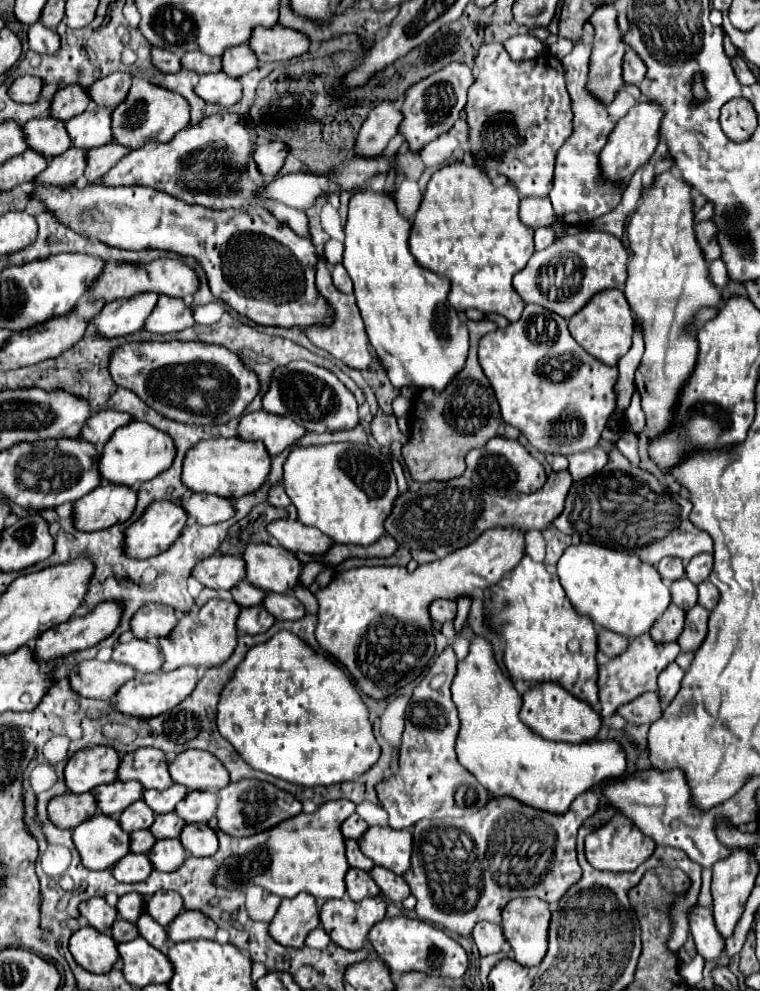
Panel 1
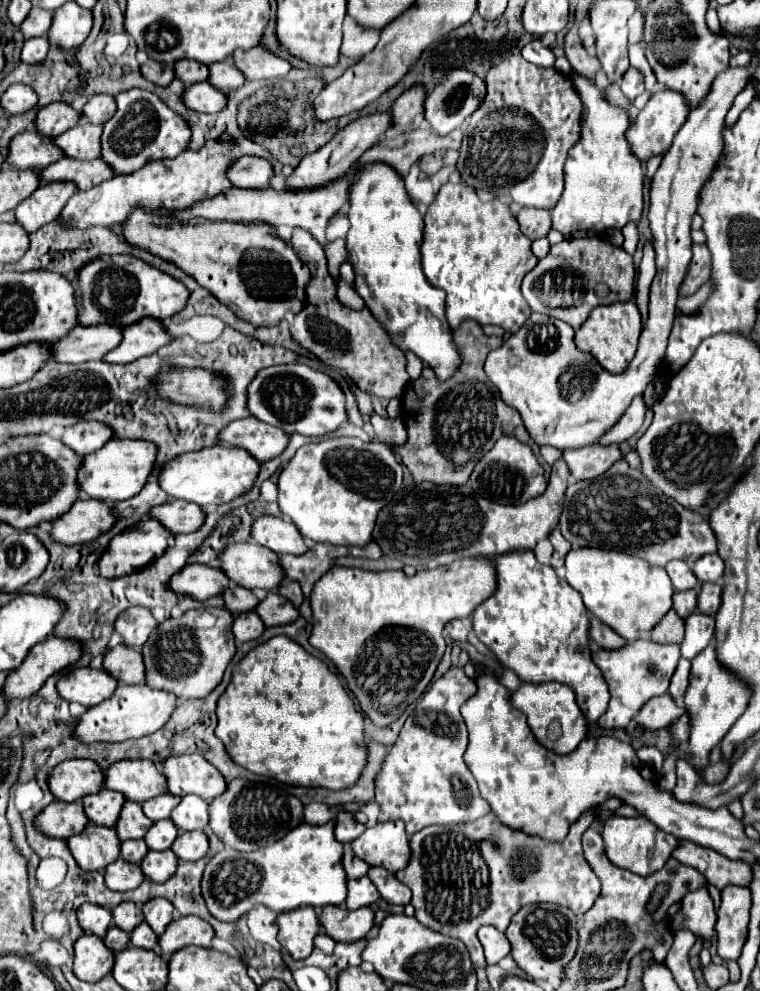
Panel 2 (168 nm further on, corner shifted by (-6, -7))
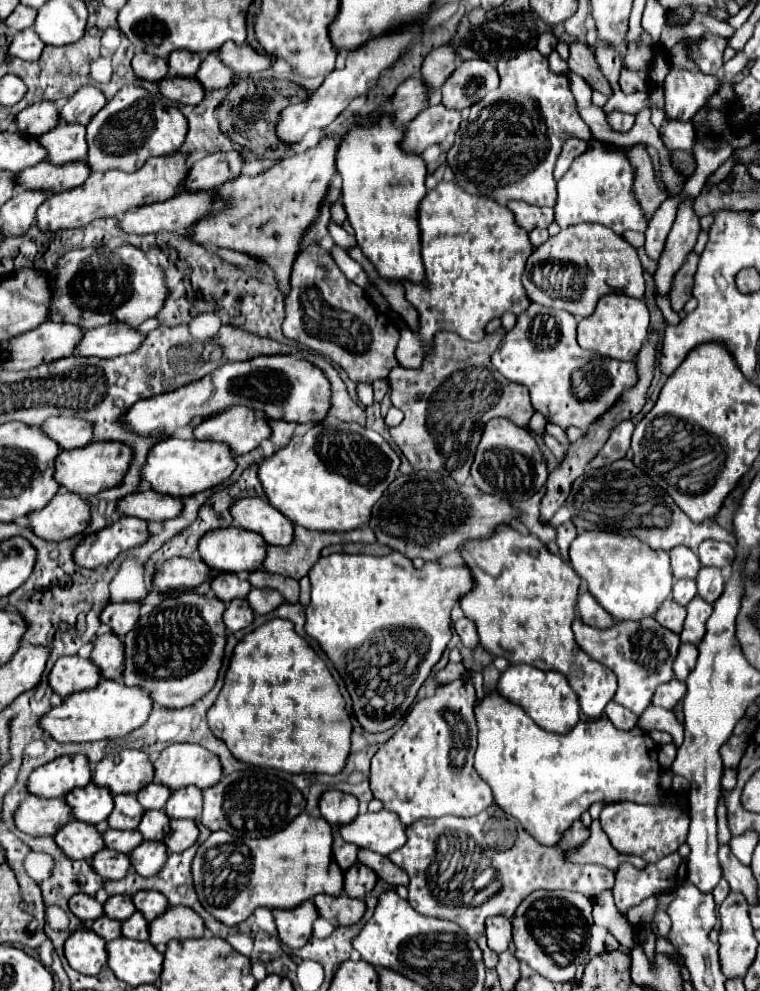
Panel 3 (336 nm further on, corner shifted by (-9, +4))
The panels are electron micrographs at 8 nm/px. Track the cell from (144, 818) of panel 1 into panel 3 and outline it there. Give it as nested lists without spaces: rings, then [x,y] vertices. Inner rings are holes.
[[[116,795],[114,811],[108,817],[112,829],[136,829],[144,815],[144,807],[138,803],[136,795]]]

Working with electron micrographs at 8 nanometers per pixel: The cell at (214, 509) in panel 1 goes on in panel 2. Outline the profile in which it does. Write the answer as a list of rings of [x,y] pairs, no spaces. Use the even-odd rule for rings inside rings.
[[[171,502],[153,506],[149,516],[159,520],[171,534],[187,534],[197,530],[203,524],[203,512],[199,506],[191,506],[191,502]]]

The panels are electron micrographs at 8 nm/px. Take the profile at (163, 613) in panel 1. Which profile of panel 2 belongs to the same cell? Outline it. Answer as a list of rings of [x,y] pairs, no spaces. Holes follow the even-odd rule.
[[[127,608],[115,620],[115,632],[123,638],[125,646],[139,650],[147,642],[151,630],[155,630],[155,618],[147,608]]]

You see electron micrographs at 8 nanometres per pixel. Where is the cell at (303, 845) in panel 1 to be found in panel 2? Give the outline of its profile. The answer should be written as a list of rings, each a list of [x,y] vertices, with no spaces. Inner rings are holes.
[[[301,822],[291,834],[279,842],[255,852],[237,852],[225,848],[217,852],[203,870],[201,894],[207,910],[221,922],[237,922],[255,904],[263,904],[275,912],[289,912],[301,906],[343,904],[347,896],[347,876],[339,858],[343,844],[333,836],[333,822],[311,826]]]

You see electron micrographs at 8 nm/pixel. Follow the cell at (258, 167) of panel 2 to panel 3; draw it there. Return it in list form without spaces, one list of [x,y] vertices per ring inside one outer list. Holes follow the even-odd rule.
[[[218,151],[196,161],[184,181],[186,191],[212,191],[242,173],[244,157],[238,151]]]

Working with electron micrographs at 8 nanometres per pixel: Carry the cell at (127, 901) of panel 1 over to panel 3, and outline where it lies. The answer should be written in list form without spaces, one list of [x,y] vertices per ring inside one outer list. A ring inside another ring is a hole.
[[[114,895],[104,903],[104,913],[116,921],[126,921],[134,911],[136,907],[130,895]]]

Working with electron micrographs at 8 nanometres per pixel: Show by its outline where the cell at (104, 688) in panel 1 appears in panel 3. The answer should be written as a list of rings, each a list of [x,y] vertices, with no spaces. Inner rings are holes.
[[[78,655],[60,657],[52,667],[48,679],[54,693],[66,699],[66,695],[96,687],[96,683],[100,683],[102,679],[102,671],[98,671],[98,667],[90,663],[90,659],[82,659]]]

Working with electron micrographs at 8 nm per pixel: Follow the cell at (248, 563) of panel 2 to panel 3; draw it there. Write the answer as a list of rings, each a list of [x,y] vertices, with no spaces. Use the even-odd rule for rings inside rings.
[[[226,527],[206,533],[198,551],[202,561],[218,572],[252,573],[262,567],[268,543],[252,531]]]

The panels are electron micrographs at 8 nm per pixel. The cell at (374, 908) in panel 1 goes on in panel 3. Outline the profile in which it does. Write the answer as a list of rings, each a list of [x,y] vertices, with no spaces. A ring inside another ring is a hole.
[[[316,895],[314,905],[318,913],[328,919],[334,927],[350,927],[356,925],[364,913],[366,913],[366,903],[364,899],[352,899],[346,895]]]

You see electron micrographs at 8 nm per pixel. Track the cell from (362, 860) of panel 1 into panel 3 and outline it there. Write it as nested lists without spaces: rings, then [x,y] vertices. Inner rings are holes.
[[[334,835],[334,857],[340,865],[340,869],[350,869],[358,861],[358,847],[352,843],[346,843],[340,835]]]

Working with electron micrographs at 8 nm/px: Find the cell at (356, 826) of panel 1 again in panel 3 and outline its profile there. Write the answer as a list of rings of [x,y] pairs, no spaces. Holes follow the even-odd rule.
[[[330,789],[320,799],[320,815],[332,825],[340,827],[358,817],[358,799],[354,795]]]

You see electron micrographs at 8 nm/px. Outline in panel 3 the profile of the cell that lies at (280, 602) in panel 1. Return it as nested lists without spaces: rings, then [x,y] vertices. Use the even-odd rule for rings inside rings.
[[[252,589],[246,599],[248,599],[250,607],[260,615],[270,613],[284,603],[284,597],[274,589]]]

